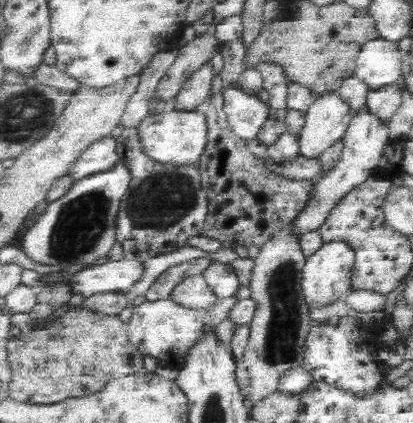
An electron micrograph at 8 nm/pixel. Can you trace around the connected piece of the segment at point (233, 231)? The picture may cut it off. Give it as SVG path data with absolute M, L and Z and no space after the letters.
M211 72L209 97L203 110L207 124L207 144L204 154L198 160L204 196L208 199L206 220L202 236L222 241L224 248L243 245L246 248L261 246L271 238L282 225L292 223L302 215L312 200L317 178L310 180L286 180L264 170L262 159L257 158L245 147L244 140L234 134L227 123L223 109L224 88L222 77Z

